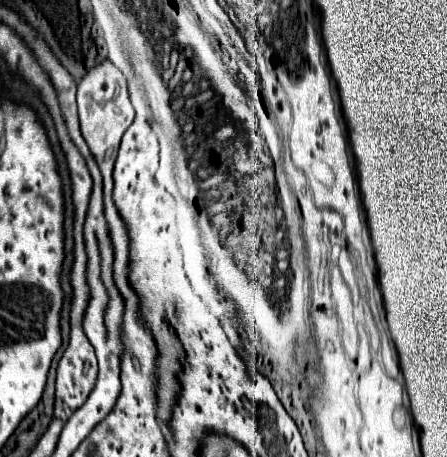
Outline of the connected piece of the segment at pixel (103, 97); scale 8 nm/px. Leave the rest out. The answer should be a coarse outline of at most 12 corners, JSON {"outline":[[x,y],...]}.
{"outline":[[108,60],[78,84],[82,136],[102,172],[116,250],[112,168],[134,120],[124,74]]}

